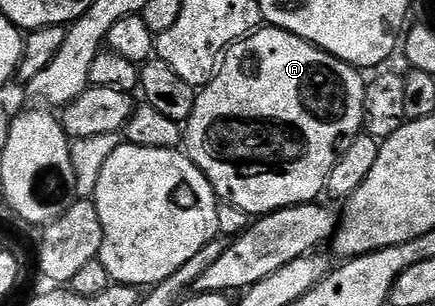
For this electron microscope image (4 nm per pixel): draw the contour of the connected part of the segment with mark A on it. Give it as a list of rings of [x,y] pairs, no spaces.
[[[259,28],[249,37],[235,41],[221,58],[218,72],[215,73],[212,80],[207,85],[201,86],[200,92],[194,98],[192,115],[184,122],[184,152],[192,159],[192,163],[196,163],[196,167],[200,167],[200,171],[214,188],[219,202],[232,207],[240,207],[240,211],[250,214],[251,218],[261,219],[281,209],[290,209],[294,205],[309,205],[317,202],[321,198],[318,196],[326,193],[328,175],[332,175],[332,171],[344,155],[344,151],[348,151],[348,147],[352,147],[354,140],[363,132],[367,82],[362,81],[362,77],[363,74],[353,65],[336,59],[331,53],[325,53],[311,41],[300,39],[283,29]]]

